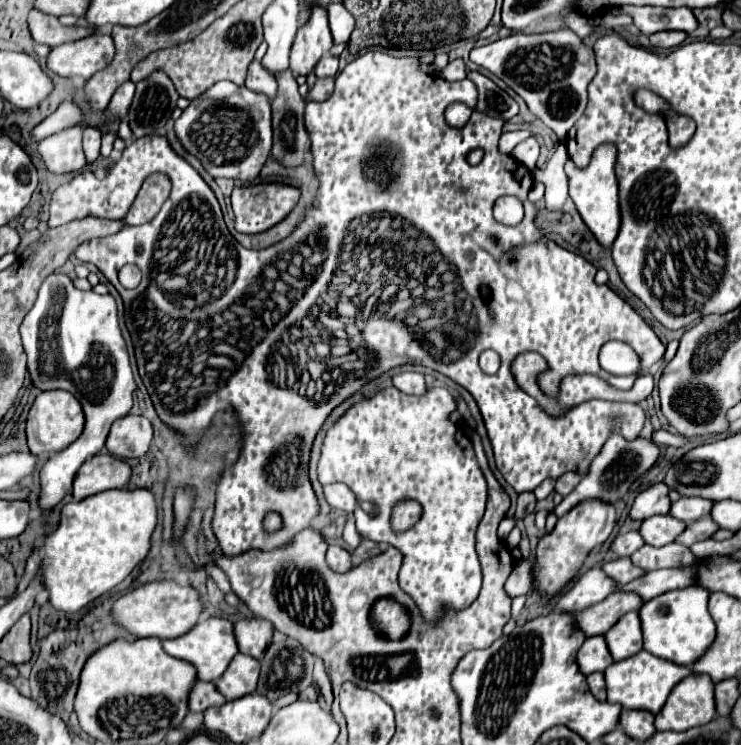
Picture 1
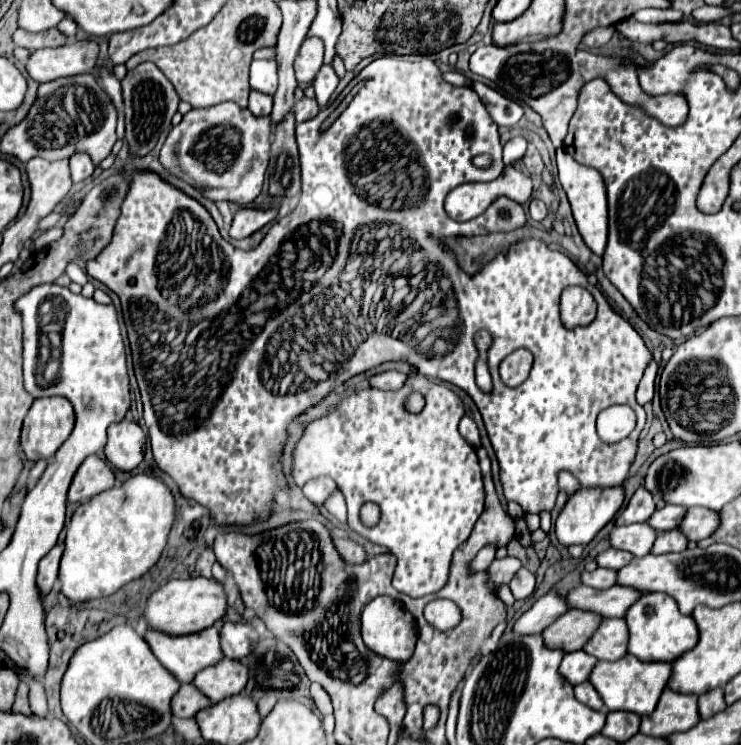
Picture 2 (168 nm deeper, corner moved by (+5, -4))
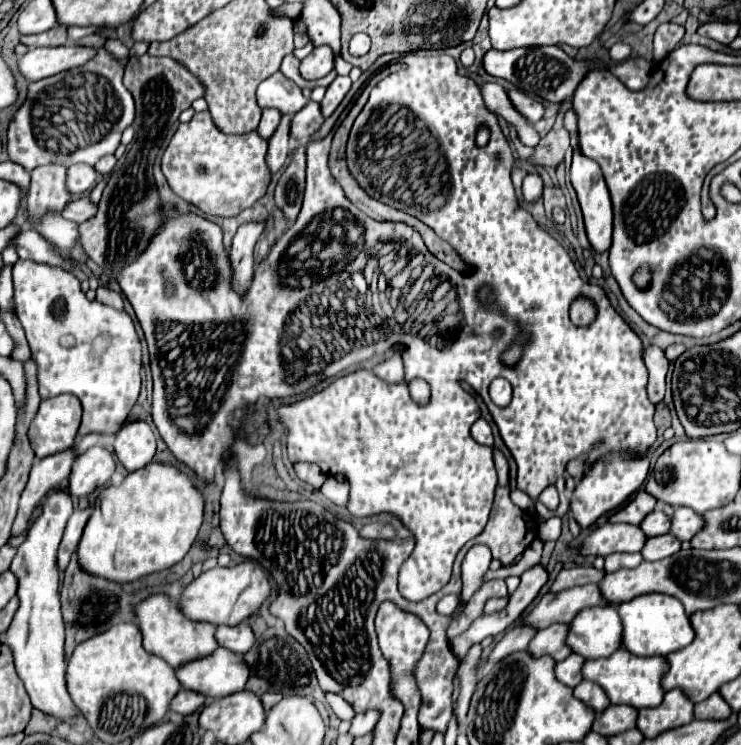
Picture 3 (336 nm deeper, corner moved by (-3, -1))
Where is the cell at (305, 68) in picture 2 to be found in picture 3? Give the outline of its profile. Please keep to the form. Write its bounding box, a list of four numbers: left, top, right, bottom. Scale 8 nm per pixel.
[301,46,333,80]

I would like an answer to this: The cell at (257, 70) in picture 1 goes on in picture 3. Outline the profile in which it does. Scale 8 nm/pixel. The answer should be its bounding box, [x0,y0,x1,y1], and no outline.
[257,110,281,140]

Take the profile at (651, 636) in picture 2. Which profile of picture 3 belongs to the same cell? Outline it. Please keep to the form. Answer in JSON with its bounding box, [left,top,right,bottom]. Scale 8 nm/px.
[619,594,695,656]

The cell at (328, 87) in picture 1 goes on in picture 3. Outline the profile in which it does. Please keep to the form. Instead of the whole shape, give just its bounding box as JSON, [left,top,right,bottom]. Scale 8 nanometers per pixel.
[291,100,323,142]

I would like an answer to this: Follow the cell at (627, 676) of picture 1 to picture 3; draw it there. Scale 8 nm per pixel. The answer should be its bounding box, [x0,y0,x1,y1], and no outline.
[583,648,667,710]

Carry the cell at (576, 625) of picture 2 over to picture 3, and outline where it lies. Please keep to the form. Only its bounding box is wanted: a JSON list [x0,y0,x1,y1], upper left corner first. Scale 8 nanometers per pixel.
[527,622,571,662]

